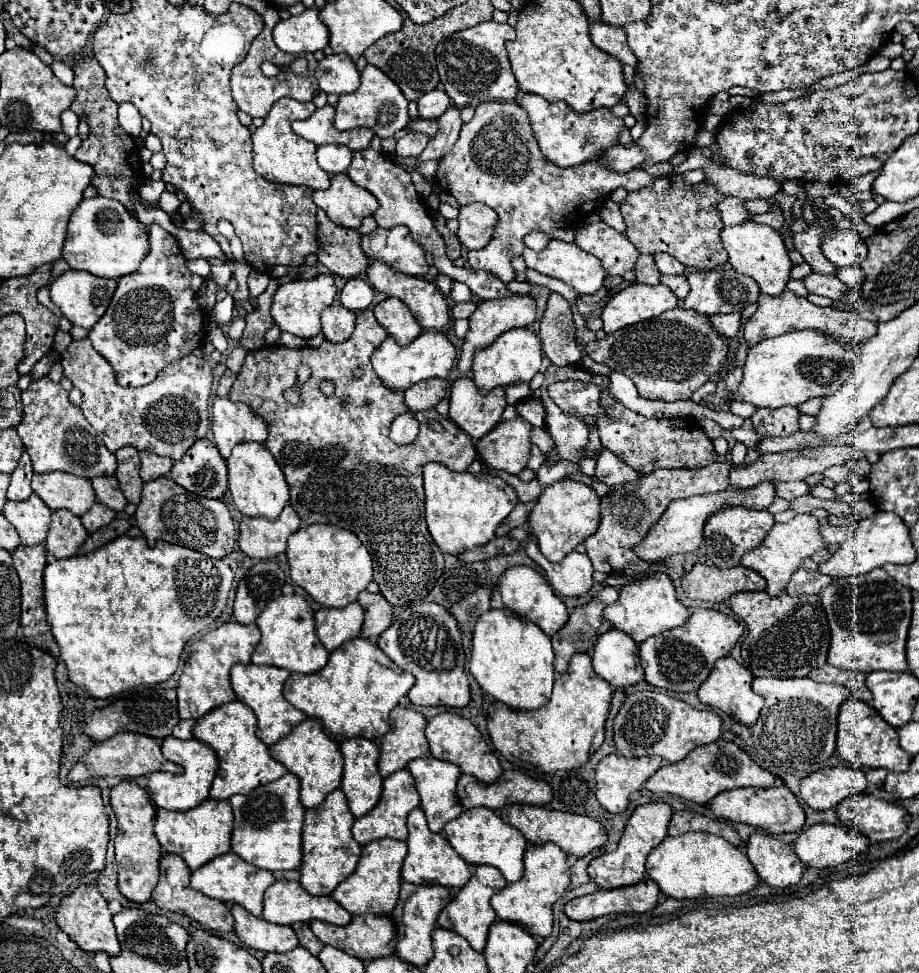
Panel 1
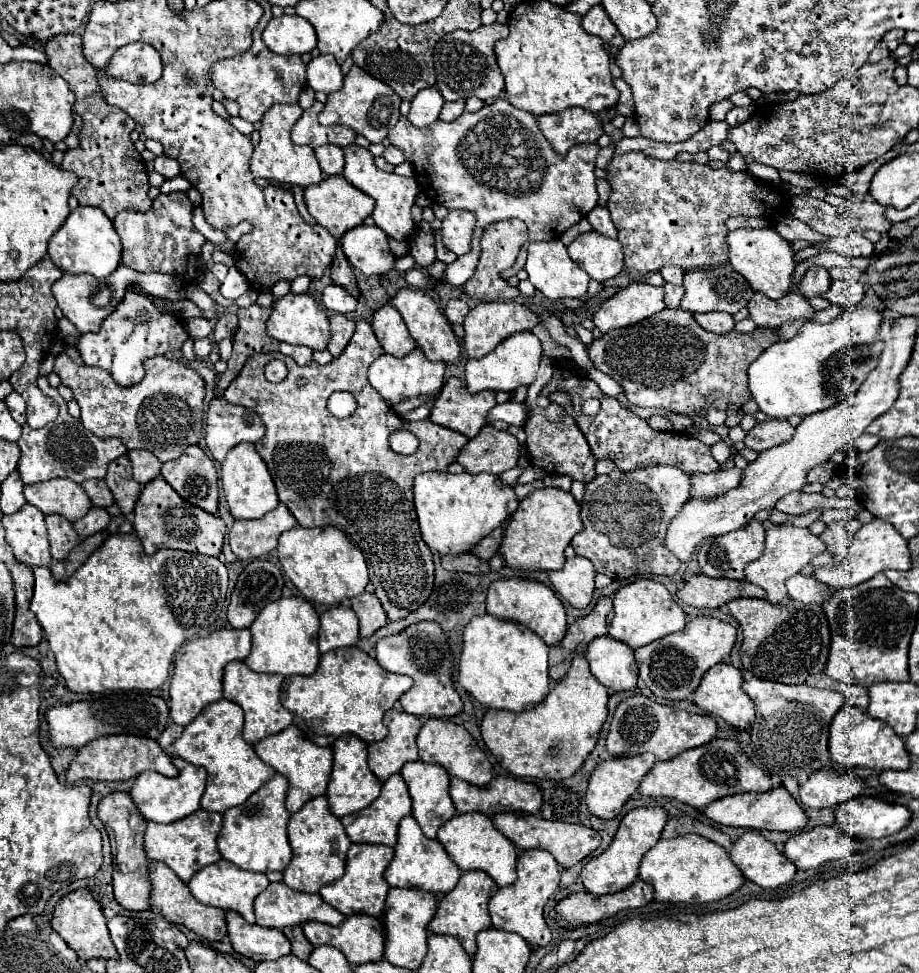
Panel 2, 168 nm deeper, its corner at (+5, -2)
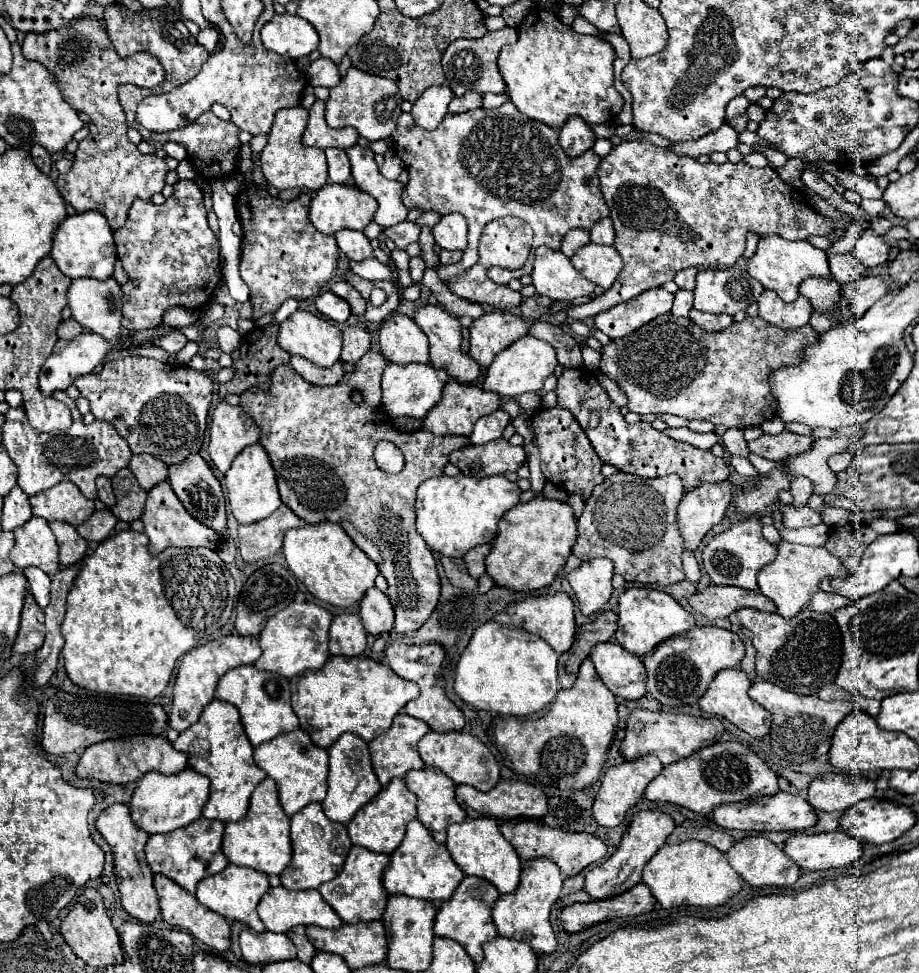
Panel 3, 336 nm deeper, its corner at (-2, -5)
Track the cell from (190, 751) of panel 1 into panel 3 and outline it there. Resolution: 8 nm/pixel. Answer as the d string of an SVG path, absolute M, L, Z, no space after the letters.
M184 769L176 775L164 775L158 771L146 773L138 779L138 785L132 793L132 801L128 805L134 825L150 835L170 833L174 829L190 825L202 815L202 807L208 801L208 785L210 781L194 769Z

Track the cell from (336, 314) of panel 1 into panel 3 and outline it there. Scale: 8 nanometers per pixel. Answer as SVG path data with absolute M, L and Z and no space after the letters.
M350 325L344 329L344 347L342 347L342 361L356 363L364 353L372 347L372 337L366 329Z

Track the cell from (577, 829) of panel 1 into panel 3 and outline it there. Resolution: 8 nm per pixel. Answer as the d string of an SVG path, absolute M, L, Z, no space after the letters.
M512 819L512 821L504 821L500 825L500 833L504 835L506 841L510 841L510 845L516 849L518 857L522 857L522 859L548 857L550 861L554 861L560 867L560 871L566 877L578 875L590 863L594 863L594 861L598 861L598 859L602 859L606 855L606 845L596 835L560 831L560 829L548 827L548 825L540 823L540 821L534 821L534 819L516 819L516 821Z

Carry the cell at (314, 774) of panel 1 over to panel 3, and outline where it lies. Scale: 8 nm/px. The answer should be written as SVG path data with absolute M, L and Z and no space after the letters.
M294 729L290 733L282 733L272 741L254 749L254 761L260 769L266 771L268 777L276 781L278 797L282 809L292 817L302 807L314 801L322 801L326 797L326 777L328 777L328 751L312 745L308 735L302 729Z

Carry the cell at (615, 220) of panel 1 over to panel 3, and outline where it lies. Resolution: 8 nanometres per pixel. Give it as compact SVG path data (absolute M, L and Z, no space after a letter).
M610 217L594 223L594 227L590 229L590 241L600 243L600 245L612 245L614 243L614 227L612 227Z

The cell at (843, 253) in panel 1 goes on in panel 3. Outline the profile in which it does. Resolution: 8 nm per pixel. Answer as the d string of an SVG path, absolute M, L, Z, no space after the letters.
M864 229L858 237L858 243L854 247L854 257L864 267L878 267L886 261L890 261L890 253L894 251L894 245L884 241L880 235L876 235L872 229Z

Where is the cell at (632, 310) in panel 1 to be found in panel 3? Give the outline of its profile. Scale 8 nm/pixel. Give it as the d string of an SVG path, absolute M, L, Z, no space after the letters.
M662 287L648 289L626 303L618 303L606 313L598 313L594 317L594 325L610 339L620 339L640 329L654 317L670 313L672 301L674 301L674 295L668 293L666 289Z

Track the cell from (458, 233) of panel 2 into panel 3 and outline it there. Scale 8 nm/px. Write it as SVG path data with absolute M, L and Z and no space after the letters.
M450 213L450 215L444 215L432 227L432 237L438 247L448 249L448 251L456 251L456 249L464 249L468 245L466 231L468 231L466 219L460 213Z

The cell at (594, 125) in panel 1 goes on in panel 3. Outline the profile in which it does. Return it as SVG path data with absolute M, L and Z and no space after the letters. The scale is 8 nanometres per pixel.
M570 117L560 129L560 147L568 157L578 157L594 145L594 133L580 117Z

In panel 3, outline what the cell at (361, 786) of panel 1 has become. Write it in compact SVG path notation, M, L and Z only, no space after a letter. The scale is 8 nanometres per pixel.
M344 733L328 749L328 755L330 755L328 795L322 801L322 809L324 809L324 815L328 815L328 819L346 825L360 807L364 807L372 797L378 795L382 785L380 785L380 781L372 769L368 745L360 737L354 737L352 733Z

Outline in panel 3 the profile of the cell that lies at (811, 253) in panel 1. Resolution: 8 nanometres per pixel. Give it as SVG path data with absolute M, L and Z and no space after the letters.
M810 277L802 281L800 295L804 295L814 311L824 313L828 319L836 319L838 323L844 323L844 319L838 313L838 301L840 301L840 285L836 281L824 281L818 277Z

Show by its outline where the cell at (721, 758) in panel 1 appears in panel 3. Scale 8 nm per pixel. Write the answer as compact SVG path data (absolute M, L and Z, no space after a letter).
M716 743L712 747L704 747L690 755L688 759L680 759L662 769L662 773L650 781L646 787L646 799L662 801L686 807L694 813L708 815L716 807L734 801L746 801L752 797L778 793L778 775L746 745L742 743Z

